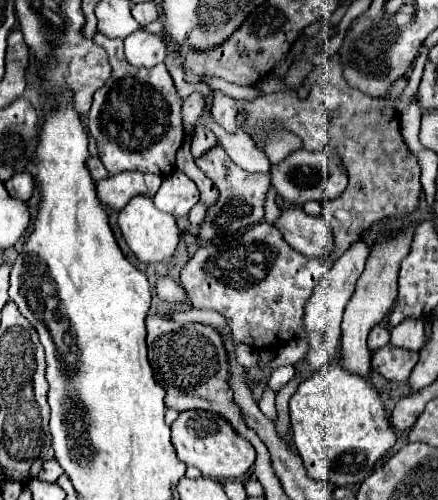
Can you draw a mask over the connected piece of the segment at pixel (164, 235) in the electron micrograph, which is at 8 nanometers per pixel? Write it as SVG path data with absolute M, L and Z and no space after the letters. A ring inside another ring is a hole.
M136 196L132 198L120 212L118 216L118 226L122 230L122 236L126 238L126 244L130 246L130 250L134 252L134 256L144 262L144 264L154 264L154 262L162 262L168 260L180 240L180 230L176 226L174 216L168 216L164 212L160 212L152 198L148 196Z

